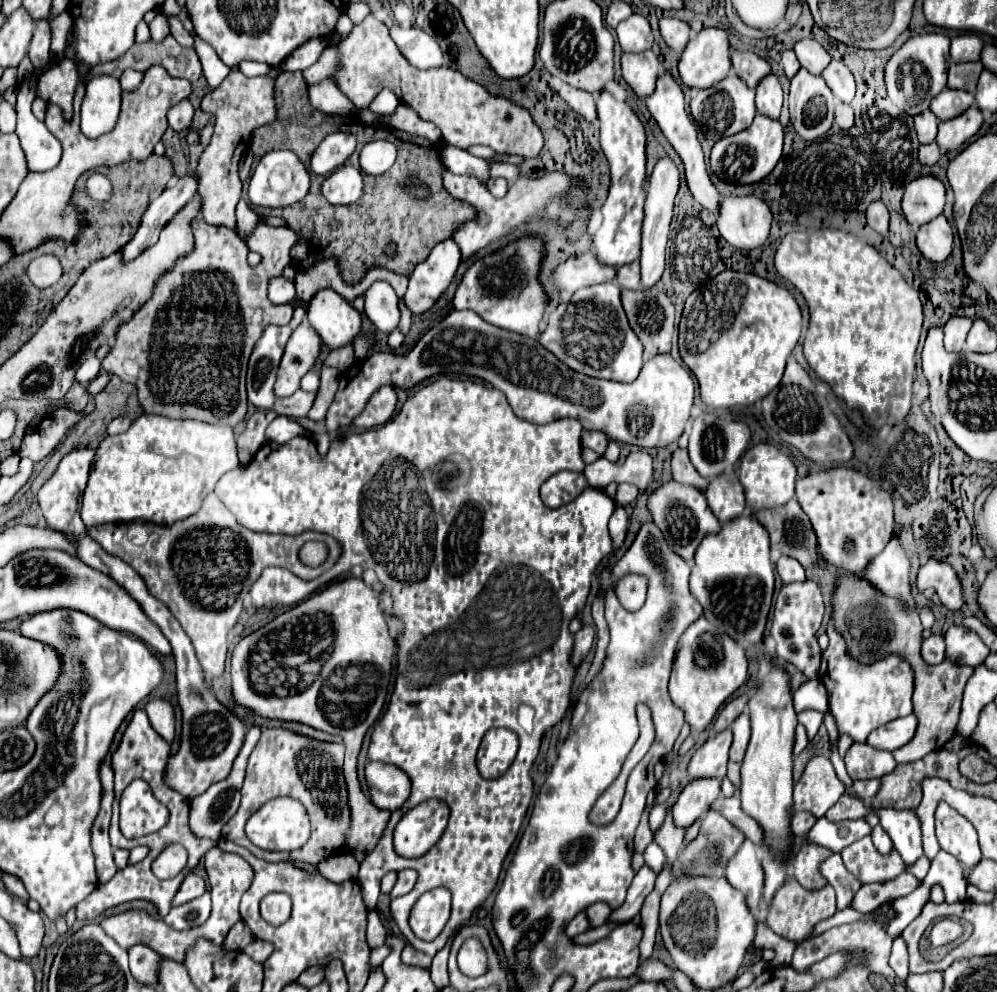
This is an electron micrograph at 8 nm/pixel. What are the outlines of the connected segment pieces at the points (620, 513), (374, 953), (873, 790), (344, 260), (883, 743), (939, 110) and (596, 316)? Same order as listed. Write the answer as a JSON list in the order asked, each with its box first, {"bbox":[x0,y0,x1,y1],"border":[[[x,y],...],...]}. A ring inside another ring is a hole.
[{"bbox":[609,506,629,556],"border":[[[617,506],[617,510],[613,512],[613,516],[609,520],[609,534],[611,534],[611,540],[613,540],[611,556],[615,556],[615,552],[623,546],[623,540],[625,540],[625,534],[627,534],[627,522],[629,522],[629,516],[627,516],[625,508]]]},{"bbox":[369,946,389,970],"border":[[[385,946],[373,948],[373,950],[371,950],[371,956],[369,956],[369,964],[371,964],[371,970],[377,970],[377,968],[383,964],[383,960],[387,958],[387,954],[389,954],[389,948],[385,948]]]},{"bbox":[847,780,879,802],"border":[[[855,780],[853,786],[847,790],[847,794],[863,802],[869,802],[877,794],[877,788],[879,788],[879,780]]]},{"bbox":[293,144,477,280],"border":[[[407,144],[407,148],[397,150],[397,160],[385,174],[365,180],[365,194],[351,206],[343,208],[337,220],[321,218],[317,226],[311,228],[311,236],[301,238],[305,246],[305,256],[293,256],[295,270],[309,268],[319,258],[339,258],[345,280],[361,280],[367,268],[383,266],[397,274],[409,276],[421,260],[443,240],[451,238],[453,232],[473,220],[477,212],[473,206],[449,196],[441,182],[441,162],[439,148],[419,148],[417,144]],[[409,176],[419,176],[431,190],[431,198],[413,200],[403,192],[403,184]],[[395,244],[395,252],[387,254],[387,246]]]},{"bbox":[867,714,917,750],"border":[[[909,714],[905,718],[897,718],[877,730],[873,730],[867,738],[867,744],[879,750],[897,750],[905,746],[917,732],[917,716]]]},{"bbox":[931,88,975,120],"border":[[[945,88],[939,96],[933,98],[933,102],[931,102],[931,112],[933,112],[939,120],[949,120],[949,118],[955,118],[955,116],[959,116],[961,112],[965,112],[971,104],[975,104],[975,96],[973,96],[973,94]]]},{"bbox":[539,282,643,382],"border":[[[615,282],[581,288],[569,302],[561,302],[557,310],[549,314],[547,330],[539,342],[569,368],[593,378],[633,382],[643,366],[643,346],[627,322]]]}]

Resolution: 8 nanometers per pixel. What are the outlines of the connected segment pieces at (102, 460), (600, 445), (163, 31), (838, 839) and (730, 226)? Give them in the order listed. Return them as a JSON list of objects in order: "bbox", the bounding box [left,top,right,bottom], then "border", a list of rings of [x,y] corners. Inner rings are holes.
[{"bbox":[81,414,237,528],"border":[[[141,414],[125,434],[107,436],[99,444],[83,494],[81,518],[89,528],[133,520],[175,524],[193,516],[217,480],[237,464],[231,426]]]},{"bbox":[581,430,607,454],"border":[[[583,430],[581,432],[581,442],[585,448],[595,450],[597,454],[603,454],[607,448],[607,436],[601,432],[591,432],[591,430]]]},{"bbox":[149,14,169,42],"border":[[[157,14],[157,16],[153,18],[153,22],[149,24],[149,30],[151,30],[151,38],[153,38],[155,42],[163,40],[165,36],[169,36],[169,24],[167,24],[167,18],[165,18],[163,14]]]},{"bbox":[803,818,871,852],"border":[[[819,818],[813,828],[803,836],[803,842],[823,846],[831,852],[841,852],[843,848],[867,834],[871,834],[871,826],[865,818],[845,820],[841,824],[833,824],[827,818]]]},{"bbox":[717,196,771,250],"border":[[[723,196],[717,228],[723,240],[741,250],[763,246],[771,228],[771,210],[757,196]]]}]

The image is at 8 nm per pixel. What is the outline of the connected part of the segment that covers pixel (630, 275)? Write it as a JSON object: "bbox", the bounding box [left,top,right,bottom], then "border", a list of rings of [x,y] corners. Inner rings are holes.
{"bbox":[617,260,641,290],"border":[[[635,260],[633,264],[625,264],[617,270],[617,284],[621,288],[629,288],[629,290],[639,290],[641,288],[641,266]]]}

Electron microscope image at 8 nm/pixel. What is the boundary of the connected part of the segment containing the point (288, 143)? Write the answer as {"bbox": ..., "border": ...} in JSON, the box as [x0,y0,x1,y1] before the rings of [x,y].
{"bbox":[251,72,343,168],"border":[[[281,72],[279,78],[275,80],[275,108],[277,108],[277,118],[271,124],[265,124],[261,128],[253,130],[251,136],[251,148],[255,152],[255,164],[263,156],[263,152],[275,150],[275,148],[287,148],[295,152],[303,164],[309,168],[309,158],[313,150],[319,146],[319,142],[329,134],[335,132],[343,126],[341,116],[327,116],[319,110],[315,110],[309,102],[307,96],[307,84],[301,76],[301,72]]]}

